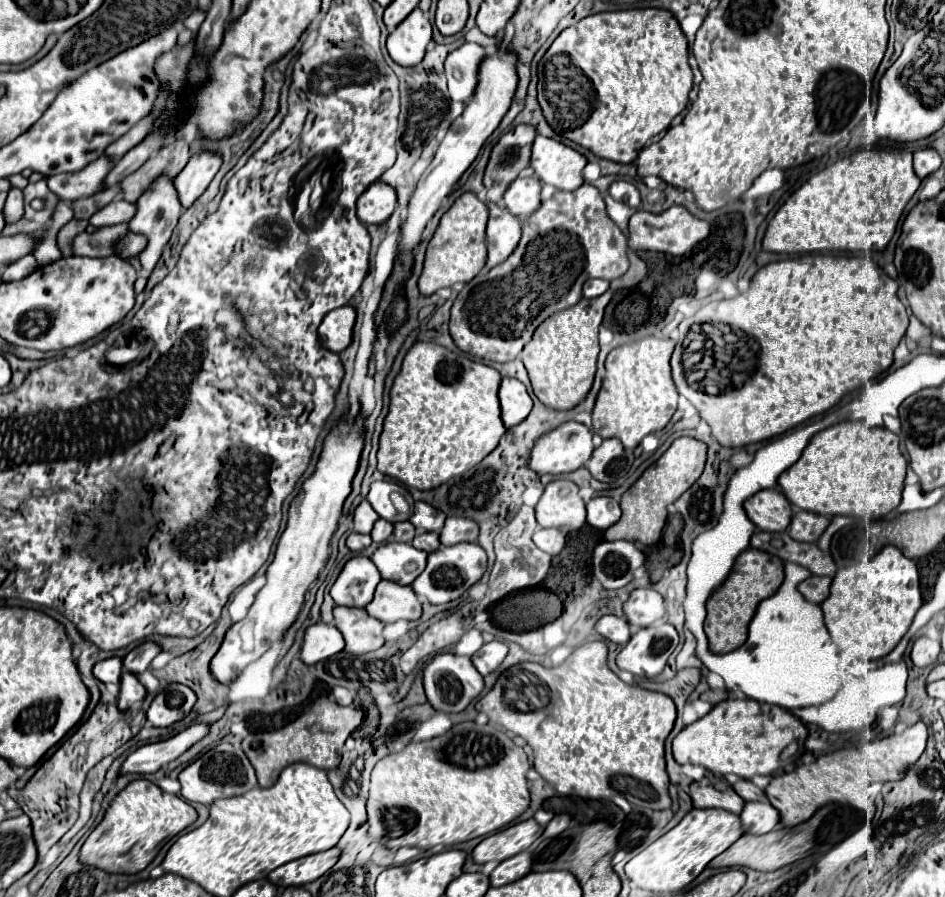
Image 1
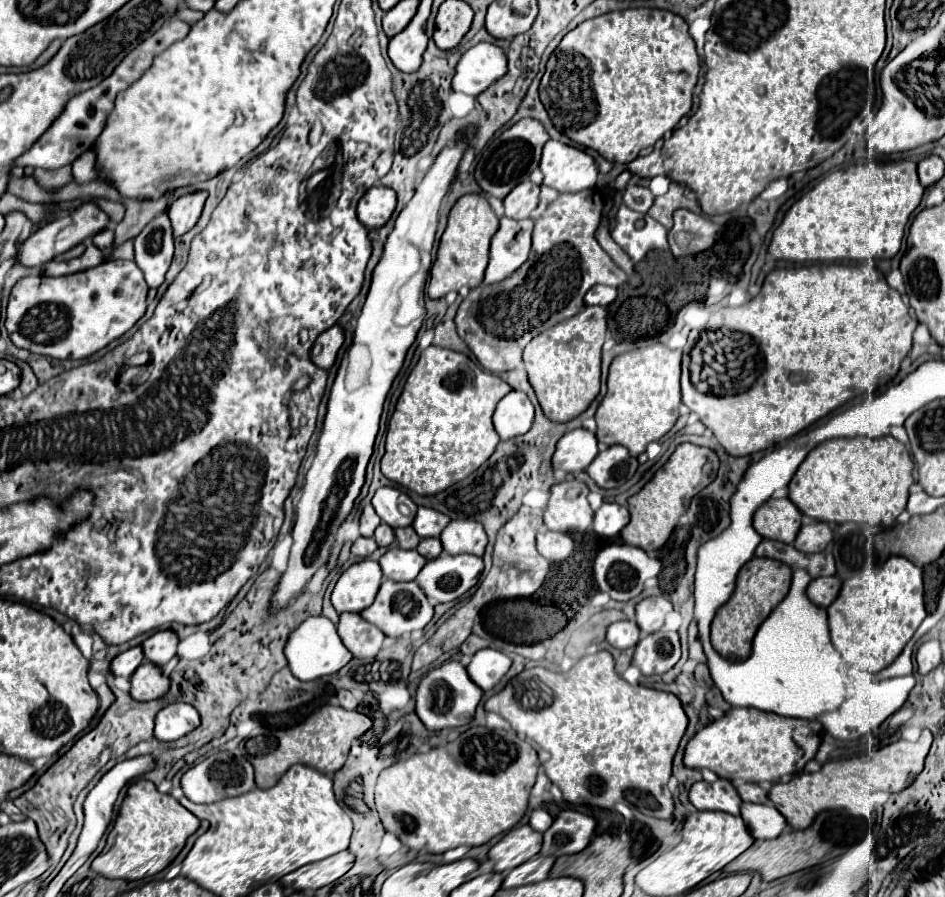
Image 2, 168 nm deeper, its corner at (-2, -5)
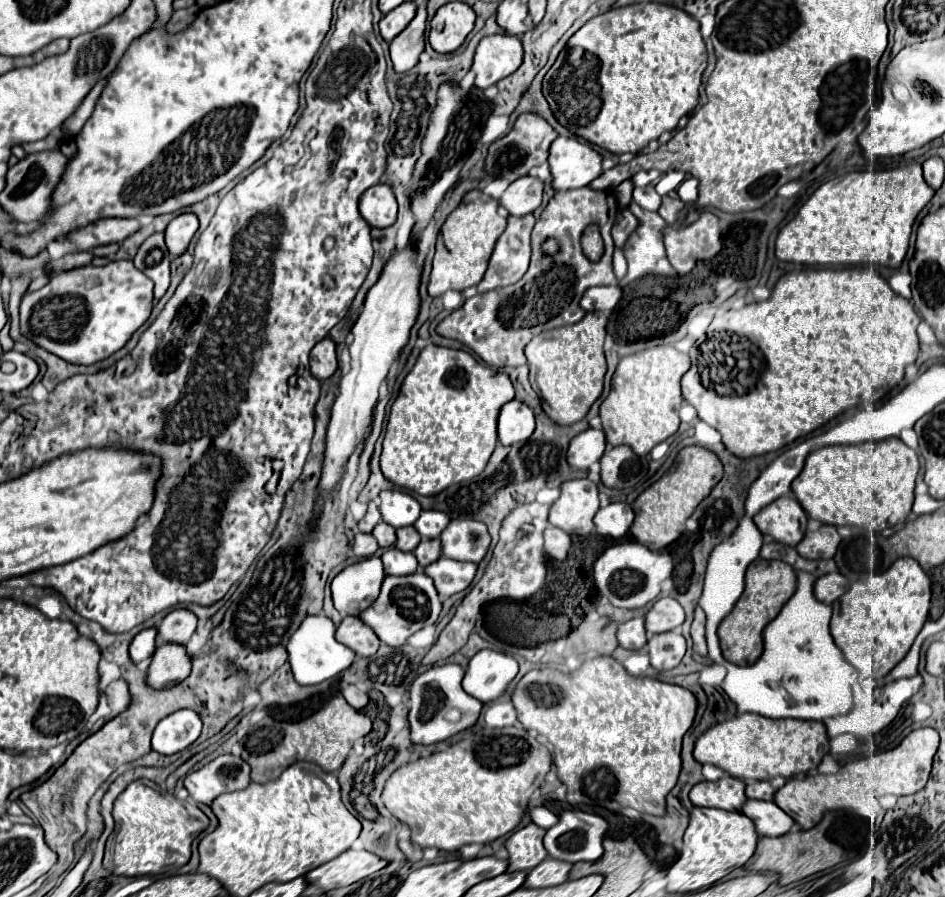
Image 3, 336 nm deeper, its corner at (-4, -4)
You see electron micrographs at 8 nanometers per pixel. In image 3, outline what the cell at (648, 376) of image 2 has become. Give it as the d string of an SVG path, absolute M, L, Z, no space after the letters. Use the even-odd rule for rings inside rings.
M655 346L621 358L611 392L601 404L601 422L605 438L611 446L629 446L637 456L647 456L653 446L673 436L679 428L679 408L683 402L681 396L681 378L689 370L691 360L687 354L679 352L675 346Z

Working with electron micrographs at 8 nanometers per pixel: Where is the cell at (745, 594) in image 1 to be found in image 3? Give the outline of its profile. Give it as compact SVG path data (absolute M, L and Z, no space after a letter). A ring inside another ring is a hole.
M757 558L749 564L745 572L745 592L737 600L731 614L719 626L721 650L725 660L739 666L755 664L763 652L763 628L781 612L783 604L795 594L797 578L795 570L783 560L763 560Z

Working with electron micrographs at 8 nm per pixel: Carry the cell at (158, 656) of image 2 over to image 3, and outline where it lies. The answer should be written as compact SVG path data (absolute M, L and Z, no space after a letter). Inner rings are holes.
M175 608L173 612L169 612L159 630L159 636L163 638L163 642L173 642L173 644L187 644L189 638L193 636L197 626L197 616L187 610L187 608Z

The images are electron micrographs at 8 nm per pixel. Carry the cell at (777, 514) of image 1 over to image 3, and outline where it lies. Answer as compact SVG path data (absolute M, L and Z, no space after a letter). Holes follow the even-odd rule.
M777 498L769 506L765 506L755 518L761 534L773 536L773 540L797 546L807 528L807 514L795 498Z

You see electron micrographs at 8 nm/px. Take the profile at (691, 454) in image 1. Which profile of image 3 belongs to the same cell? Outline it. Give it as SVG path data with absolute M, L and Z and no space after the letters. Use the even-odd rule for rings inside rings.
M687 446L683 448L673 466L667 474L659 478L659 482L651 484L645 492L639 494L639 498L633 504L635 510L635 522L631 526L631 536L637 542L645 544L653 552L661 551L677 540L685 532L685 522L693 514L693 510L699 506L701 500L709 496L709 492L715 488L715 484L723 478L723 464L721 460L703 446Z

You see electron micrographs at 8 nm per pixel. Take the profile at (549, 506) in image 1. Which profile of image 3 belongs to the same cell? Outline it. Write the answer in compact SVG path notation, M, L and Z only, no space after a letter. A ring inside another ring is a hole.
M569 480L549 510L549 522L567 534L587 536L593 530L593 516L599 510L599 490L591 480Z

